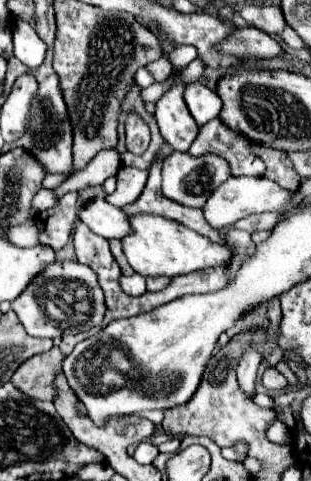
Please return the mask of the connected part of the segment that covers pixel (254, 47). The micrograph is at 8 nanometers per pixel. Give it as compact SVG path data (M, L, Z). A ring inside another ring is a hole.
M239 28L231 34L223 44L221 50L235 56L253 56L253 58L275 58L283 56L285 50L279 42L275 42L269 34L257 28Z

